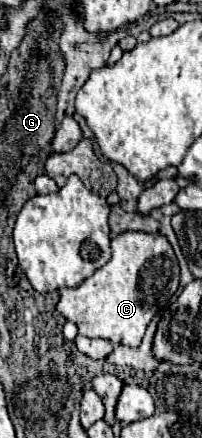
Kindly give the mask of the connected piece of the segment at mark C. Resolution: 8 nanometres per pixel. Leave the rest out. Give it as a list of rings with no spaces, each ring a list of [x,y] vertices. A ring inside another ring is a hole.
[[[126,232],[110,242],[112,258],[98,268],[78,288],[64,288],[56,310],[78,326],[86,338],[104,338],[124,346],[138,346],[148,322],[160,310],[160,302],[170,300],[180,282],[176,254],[164,236]]]

